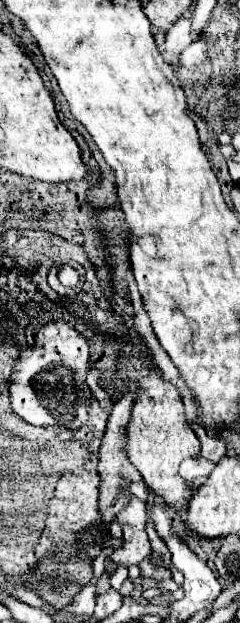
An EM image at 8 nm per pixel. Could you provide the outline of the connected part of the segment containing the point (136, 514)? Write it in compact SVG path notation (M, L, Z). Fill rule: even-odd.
M123 480L121 492L129 498L129 504L115 516L115 520L121 524L123 528L123 548L115 550L111 554L111 560L119 566L131 566L131 564L139 564L149 552L149 538L145 532L145 522L147 522L147 510L145 510L145 502L141 502L137 496L133 496L129 492L129 480Z

